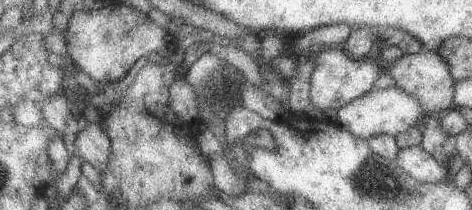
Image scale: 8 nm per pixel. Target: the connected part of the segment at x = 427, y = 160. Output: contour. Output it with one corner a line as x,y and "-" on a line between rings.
419,145
399,148
395,161
412,179
436,183
446,180
448,168

